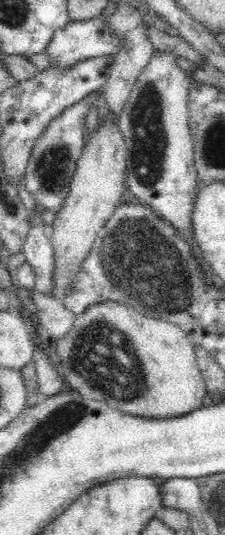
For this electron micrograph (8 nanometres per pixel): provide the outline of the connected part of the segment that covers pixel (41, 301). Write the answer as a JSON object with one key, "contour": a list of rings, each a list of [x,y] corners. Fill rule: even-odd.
{"contour":[[[29,290],[28,295],[36,307],[36,316],[42,331],[49,333],[52,340],[62,338],[74,325],[75,314],[68,311],[60,301],[54,299],[50,294],[35,290]]]}

